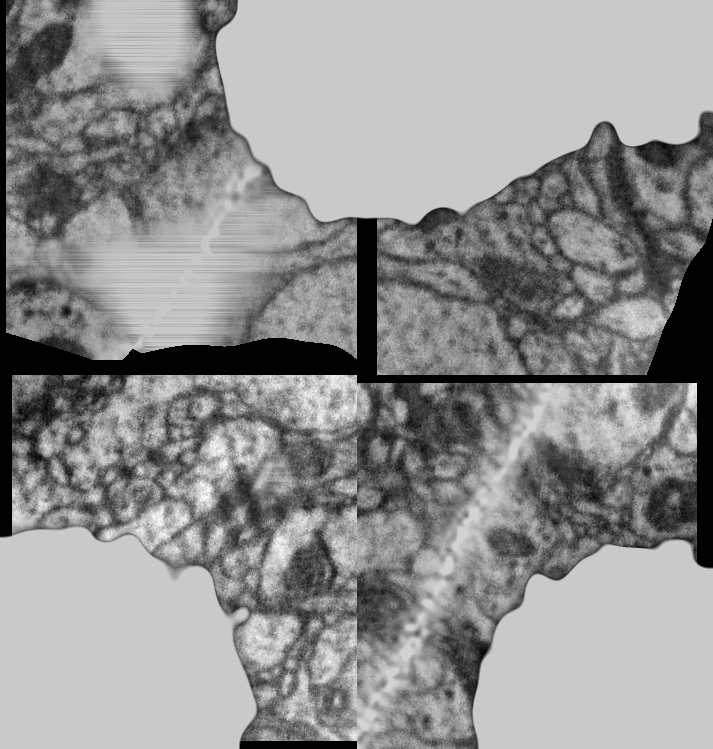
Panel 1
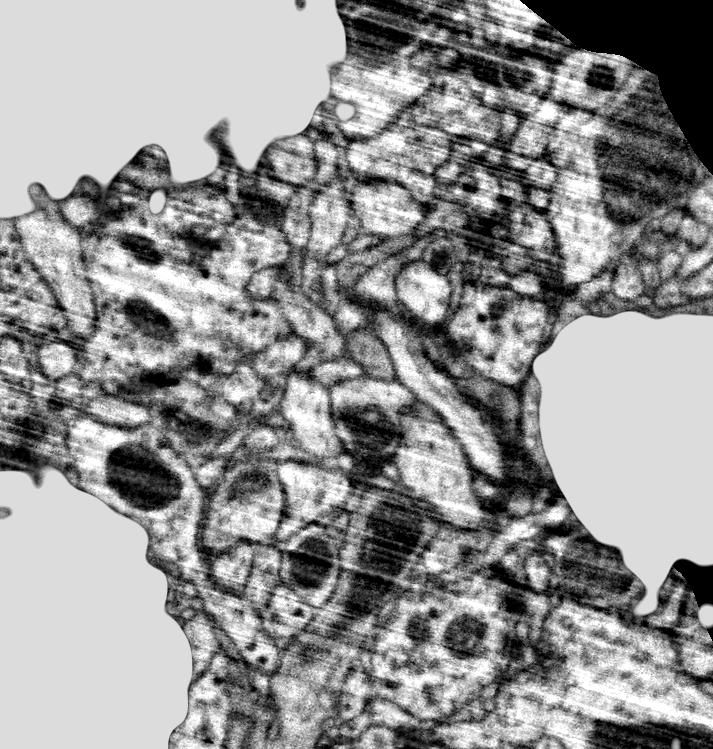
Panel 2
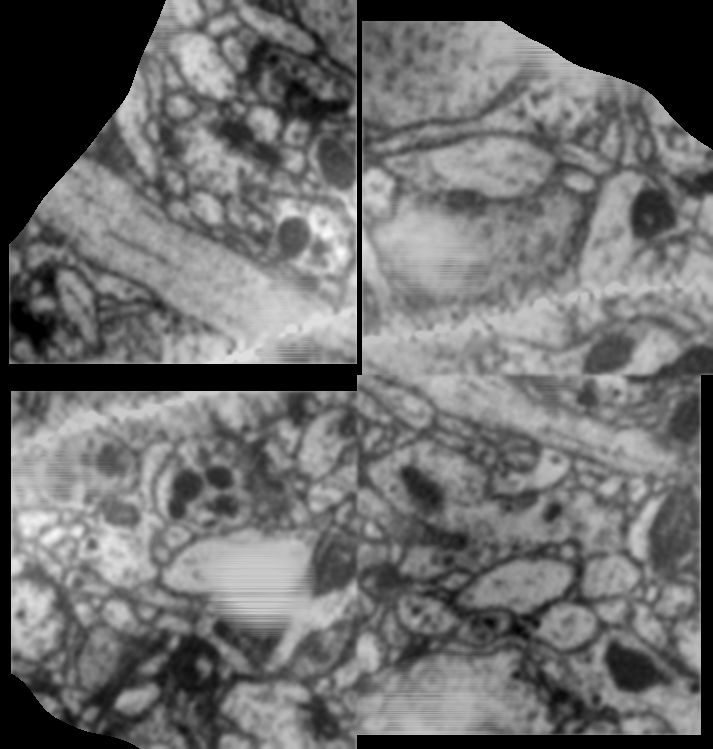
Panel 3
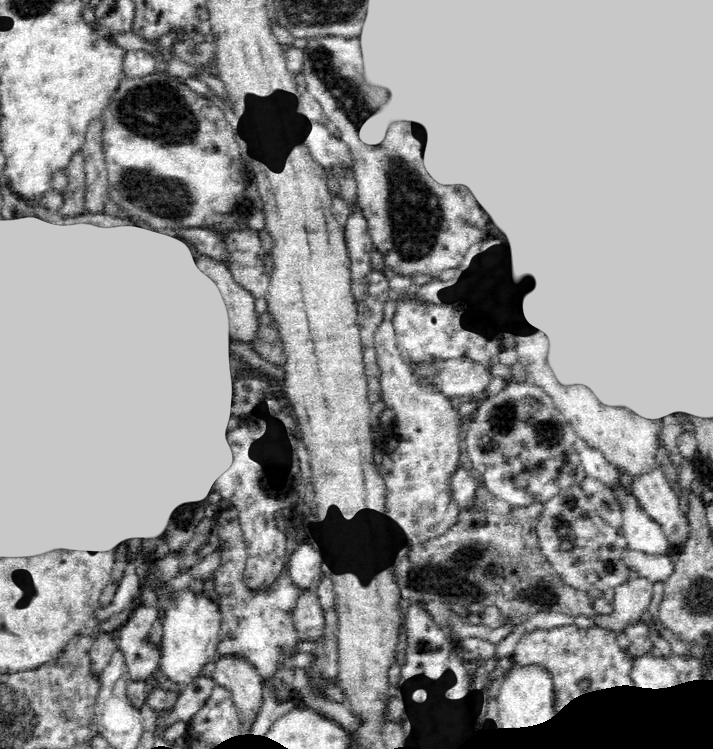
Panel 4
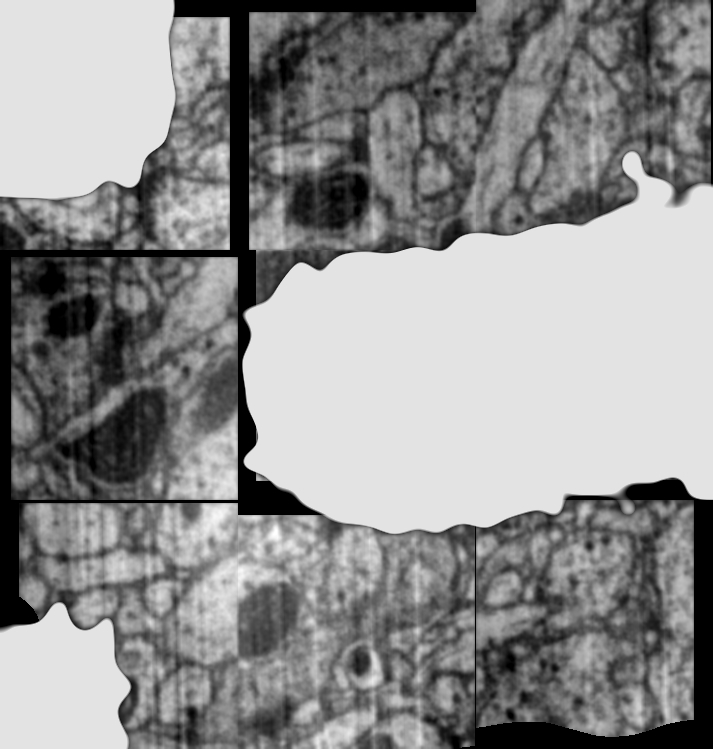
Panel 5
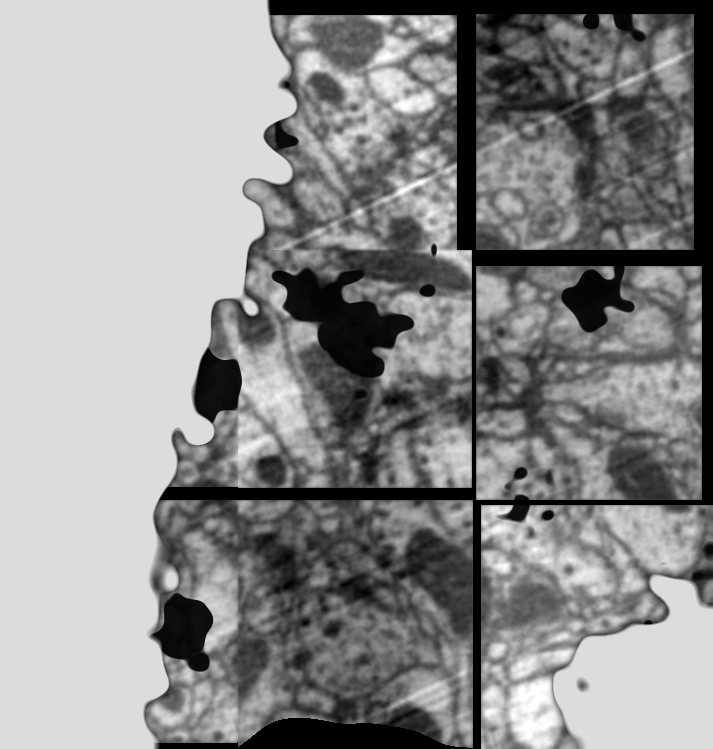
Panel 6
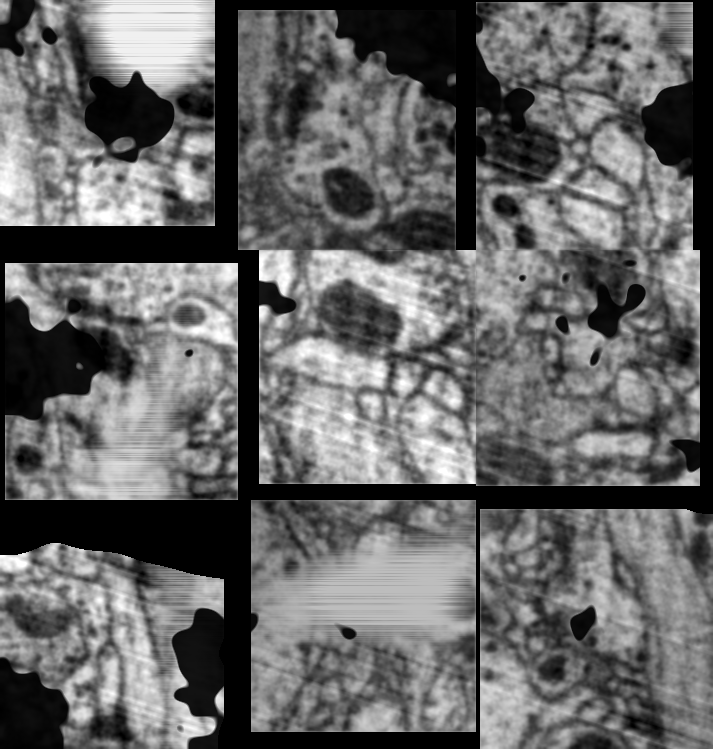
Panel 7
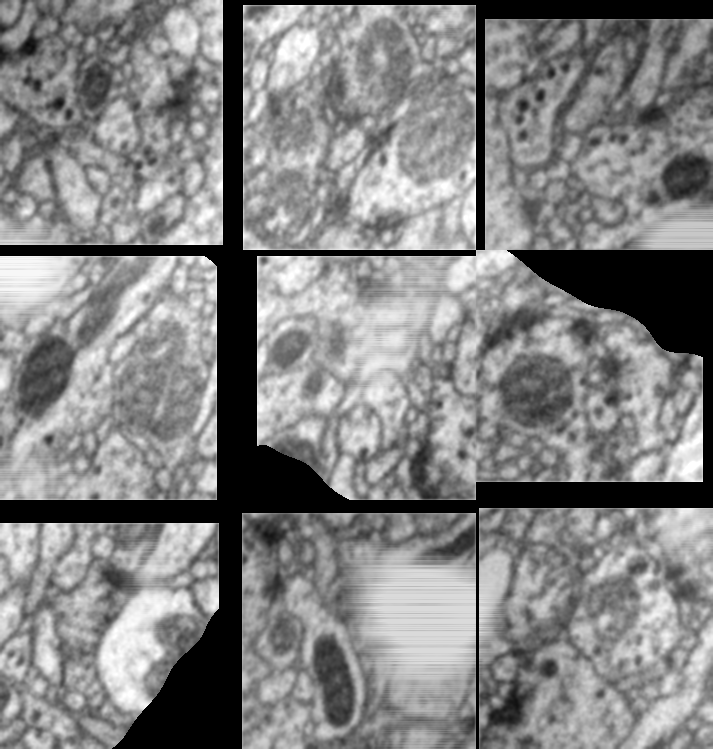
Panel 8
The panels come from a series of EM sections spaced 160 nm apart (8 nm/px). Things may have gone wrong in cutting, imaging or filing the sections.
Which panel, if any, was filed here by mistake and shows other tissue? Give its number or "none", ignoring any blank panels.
8

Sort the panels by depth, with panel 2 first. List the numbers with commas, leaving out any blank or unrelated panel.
2, 1, 3, 4, 7, 6, 5

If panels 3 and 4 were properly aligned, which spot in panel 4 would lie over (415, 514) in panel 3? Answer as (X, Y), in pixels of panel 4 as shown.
(442, 229)

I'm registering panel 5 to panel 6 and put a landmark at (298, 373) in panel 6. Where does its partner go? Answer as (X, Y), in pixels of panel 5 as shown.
(303, 248)

